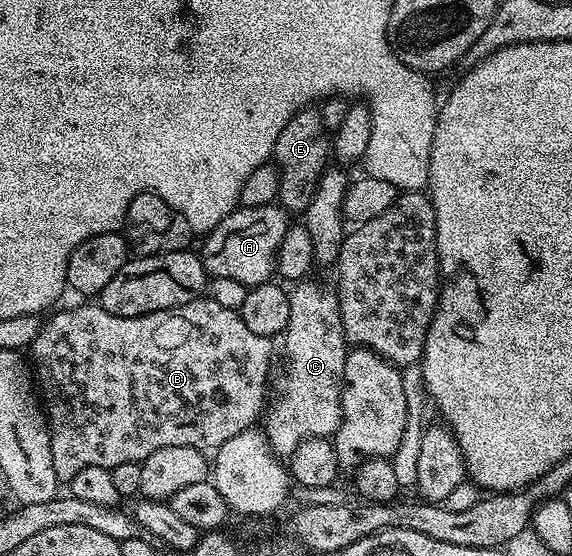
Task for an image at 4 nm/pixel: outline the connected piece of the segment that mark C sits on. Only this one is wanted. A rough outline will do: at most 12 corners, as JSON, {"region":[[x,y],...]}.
{"region":[[289,294],[284,392],[262,419],[280,457],[335,436],[350,344],[339,294]]}

